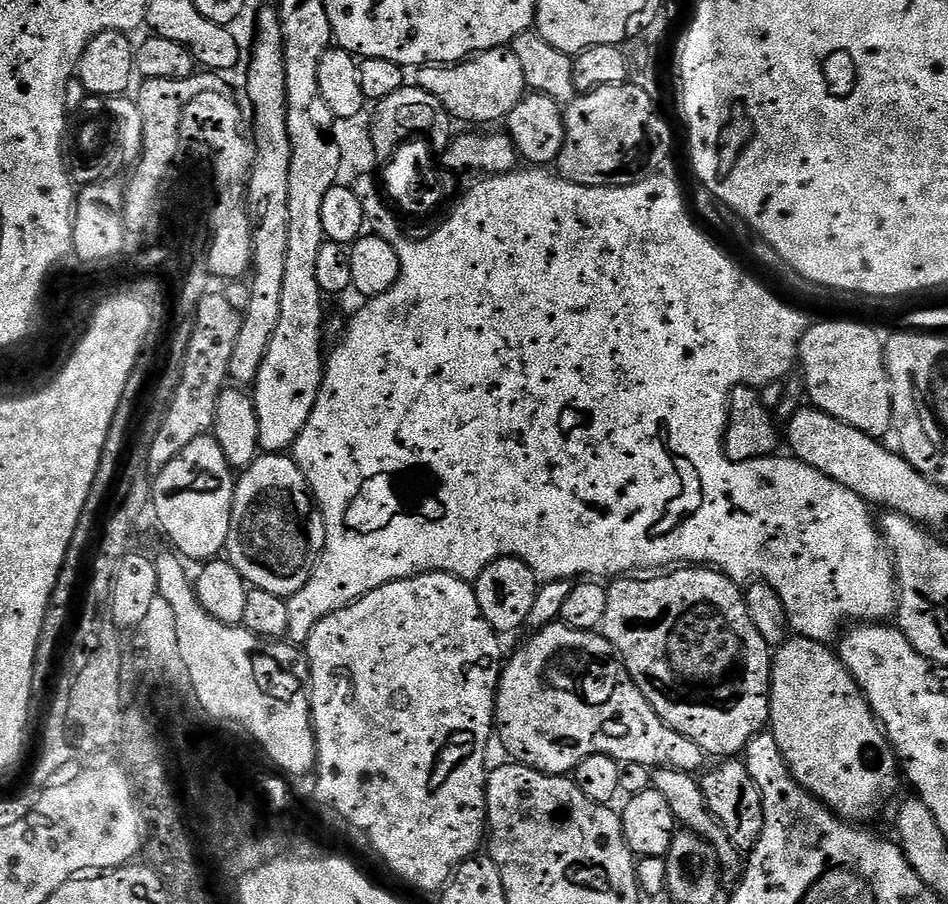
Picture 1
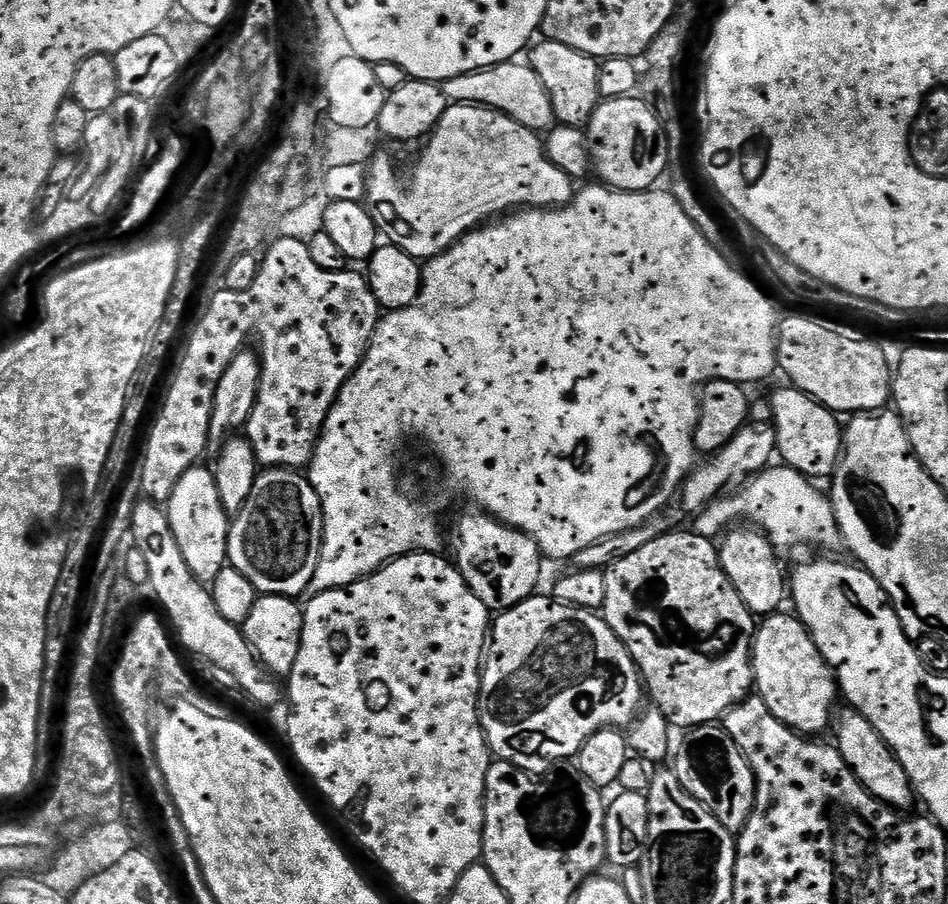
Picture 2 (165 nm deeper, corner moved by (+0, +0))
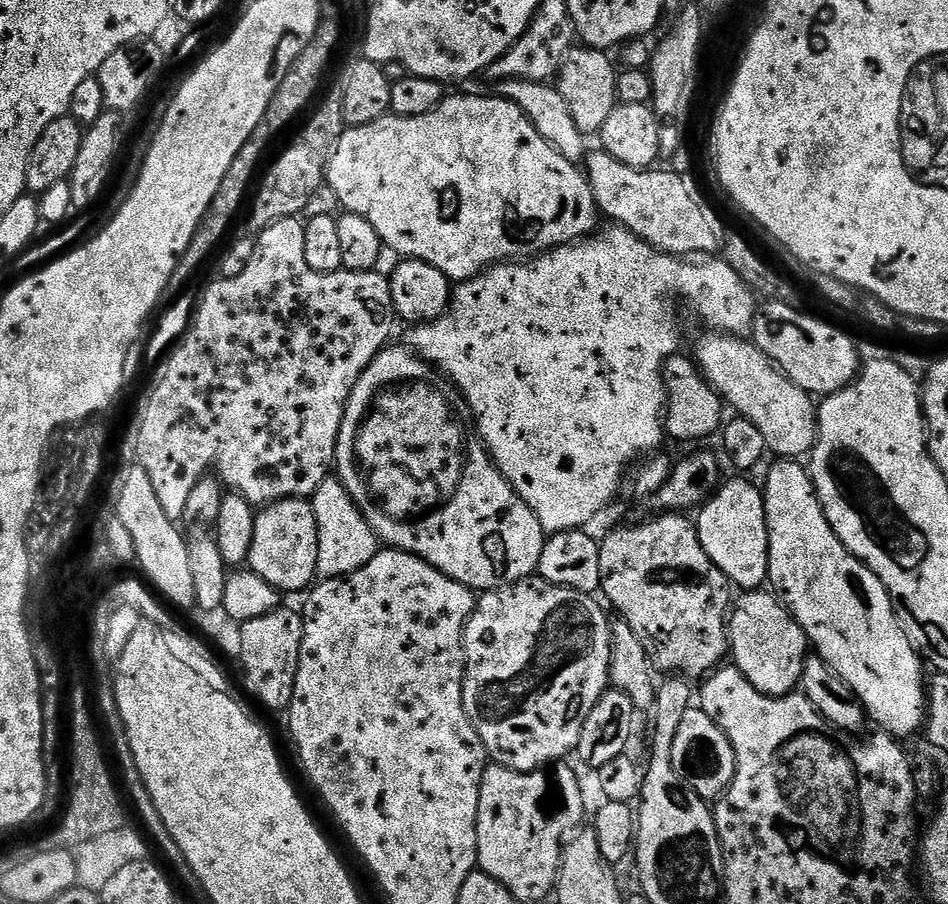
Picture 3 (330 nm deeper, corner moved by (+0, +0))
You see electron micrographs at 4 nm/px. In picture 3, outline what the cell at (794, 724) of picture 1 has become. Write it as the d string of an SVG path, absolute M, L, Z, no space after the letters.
M748 590L735 601L728 621L728 643L730 660L735 668L764 696L786 696L797 691L800 676L804 673L804 662L810 655L808 636L802 626L784 606L779 596L768 590Z

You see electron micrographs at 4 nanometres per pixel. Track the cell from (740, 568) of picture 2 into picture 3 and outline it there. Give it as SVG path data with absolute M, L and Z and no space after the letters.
M736 478L740 480L732 480L729 482L721 483L720 487L712 494L712 498L708 500L699 509L698 515L700 520L695 521L696 533L700 535L702 542L702 550L706 550L706 554L710 554L710 558L714 562L714 566L718 566L718 570L722 570L722 574L726 574L726 578L731 580L733 585L740 590L760 590L768 584L768 536L767 536L767 520L766 510L764 509L764 493L759 487L757 489L748 481L748 478Z

